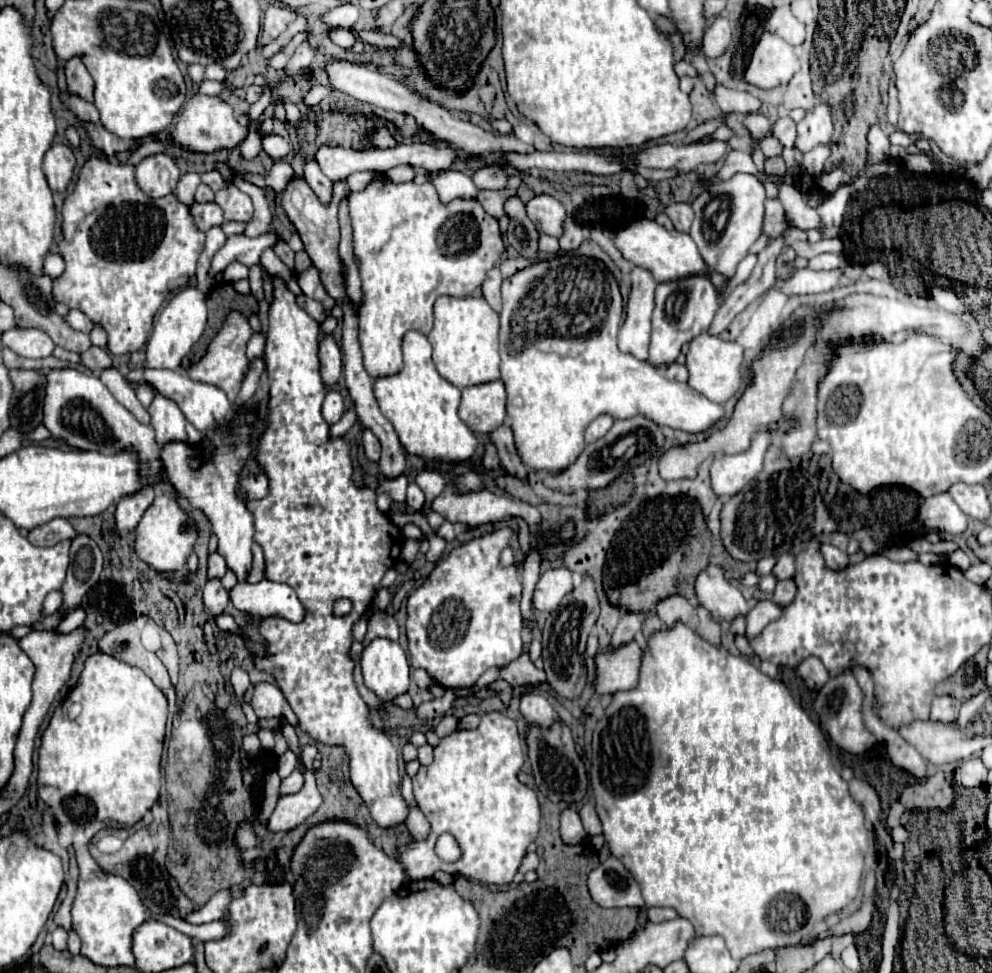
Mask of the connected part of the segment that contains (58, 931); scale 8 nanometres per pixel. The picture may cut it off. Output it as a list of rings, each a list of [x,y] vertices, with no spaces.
[[[56,927],[52,931],[52,945],[54,945],[54,949],[64,951],[66,949],[66,941],[68,941],[68,933],[62,927]]]

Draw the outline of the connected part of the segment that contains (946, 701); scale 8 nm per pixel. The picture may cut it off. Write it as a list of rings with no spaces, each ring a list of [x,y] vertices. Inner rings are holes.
[[[942,695],[936,697],[932,703],[932,711],[930,711],[930,721],[938,721],[938,723],[954,723],[954,719],[958,719],[958,709],[962,703],[958,703],[954,697]]]

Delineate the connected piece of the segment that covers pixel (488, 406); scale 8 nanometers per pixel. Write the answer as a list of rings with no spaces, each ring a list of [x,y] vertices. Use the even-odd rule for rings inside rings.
[[[502,381],[466,387],[458,407],[460,419],[476,433],[492,433],[506,417],[506,391]]]

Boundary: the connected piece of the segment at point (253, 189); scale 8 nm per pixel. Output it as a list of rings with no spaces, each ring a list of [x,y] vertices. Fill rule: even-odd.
[[[234,179],[234,183],[252,197],[254,201],[254,217],[248,221],[248,227],[244,231],[246,237],[258,237],[262,233],[268,233],[272,231],[272,213],[270,213],[270,207],[268,207],[268,201],[264,197],[264,191],[248,181],[242,181],[242,179]]]

